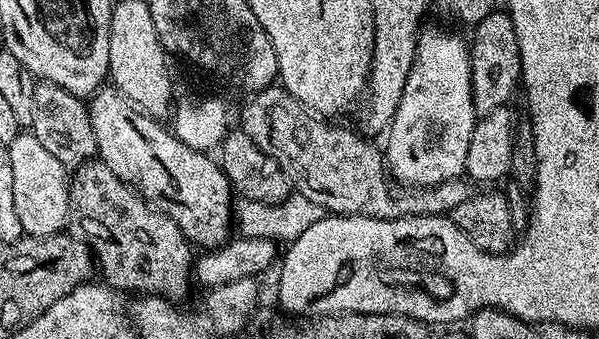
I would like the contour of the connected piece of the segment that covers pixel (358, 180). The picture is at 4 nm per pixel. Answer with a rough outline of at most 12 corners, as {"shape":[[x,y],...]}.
{"shape":[[282,86],[239,127],[325,213],[443,216],[457,178],[396,192],[380,152]]}

